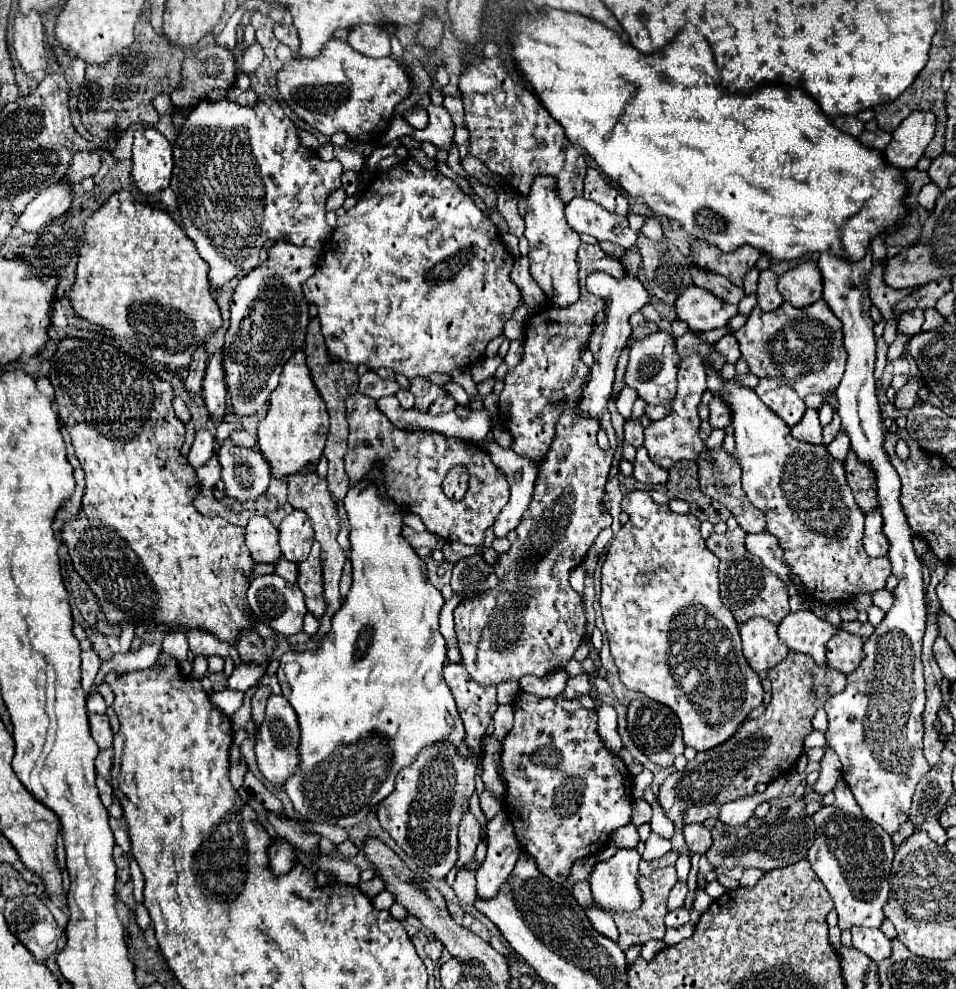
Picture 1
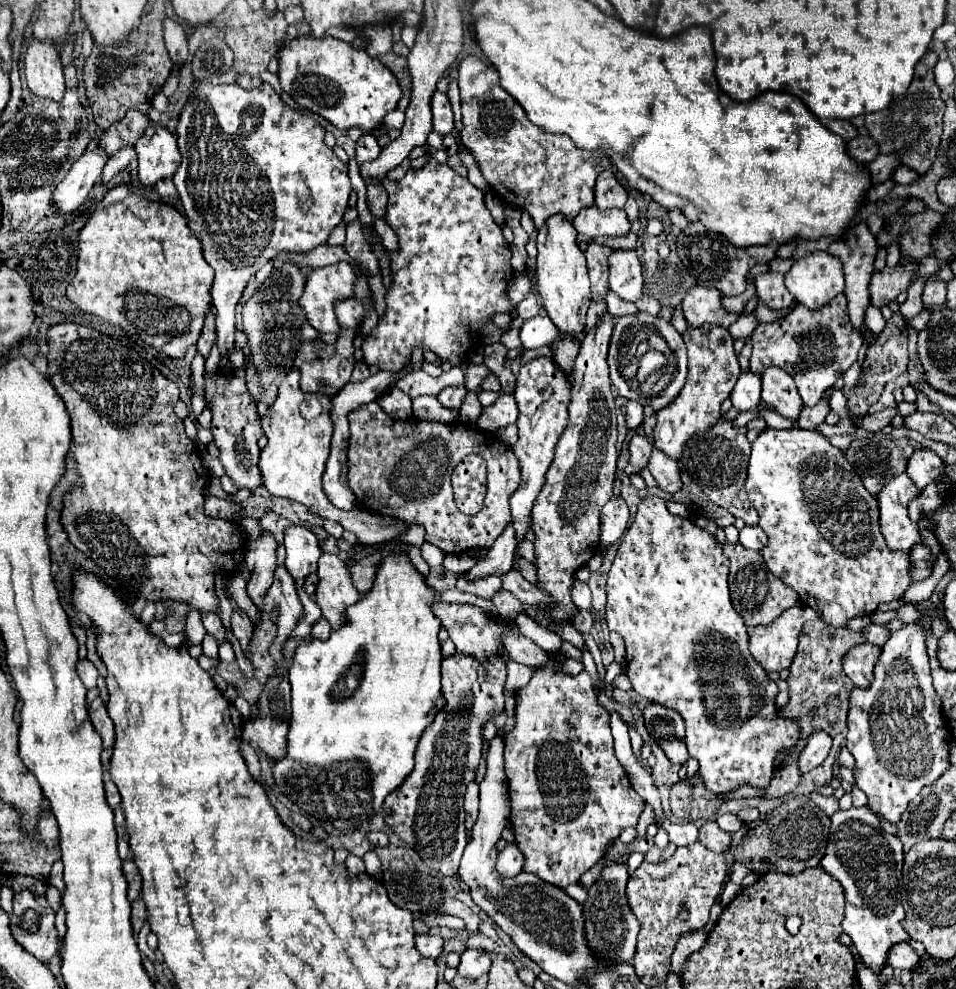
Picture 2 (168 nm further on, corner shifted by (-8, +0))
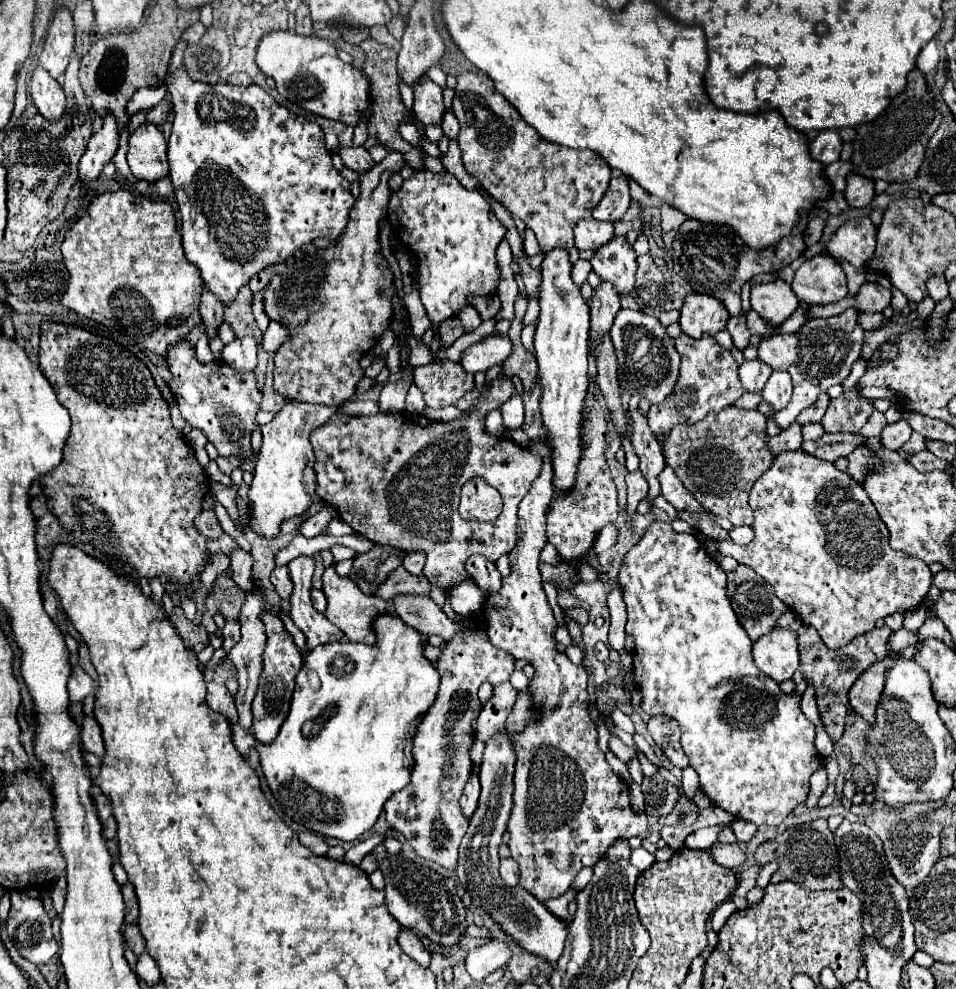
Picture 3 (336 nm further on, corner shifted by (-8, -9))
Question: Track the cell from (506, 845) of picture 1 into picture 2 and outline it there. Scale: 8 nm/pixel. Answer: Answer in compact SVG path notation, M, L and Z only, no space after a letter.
M508 842L504 846L504 850L498 852L498 860L496 860L496 870L502 878L514 878L516 874L522 872L522 864L524 864L524 856L520 852L520 848L514 842Z

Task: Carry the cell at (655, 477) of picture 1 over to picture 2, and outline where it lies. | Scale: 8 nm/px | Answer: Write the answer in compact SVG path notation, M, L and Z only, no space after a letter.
M654 448L650 462L648 462L648 468L650 468L658 488L662 488L670 494L680 490L682 480L680 480L680 474L678 474L678 464L672 458L666 458L666 454L662 454L660 450Z

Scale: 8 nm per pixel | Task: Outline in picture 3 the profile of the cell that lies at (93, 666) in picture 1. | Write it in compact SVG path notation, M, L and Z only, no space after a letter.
M74 665L72 667L72 673L70 673L70 679L68 679L68 693L72 697L72 701L80 701L82 697L90 695L94 691L94 681L84 673L82 667Z

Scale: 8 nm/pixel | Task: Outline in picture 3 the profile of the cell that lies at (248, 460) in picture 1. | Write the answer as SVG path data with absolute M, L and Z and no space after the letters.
M180 339L168 349L166 365L172 373L168 387L176 397L182 417L192 427L200 429L222 457L242 455L242 459L248 461L252 455L250 435L256 427L256 413L262 403L262 391L258 389L256 375L240 373L224 361L200 363L194 345L190 345L186 339Z

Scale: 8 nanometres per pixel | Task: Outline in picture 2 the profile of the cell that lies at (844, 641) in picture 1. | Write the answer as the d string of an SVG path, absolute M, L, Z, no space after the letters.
M858 644L858 646L852 646L844 660L842 660L842 666L844 666L844 672L852 678L854 686L870 686L872 682L872 668L876 664L880 656L880 648L874 646L874 644Z

